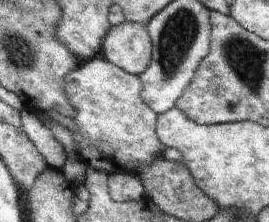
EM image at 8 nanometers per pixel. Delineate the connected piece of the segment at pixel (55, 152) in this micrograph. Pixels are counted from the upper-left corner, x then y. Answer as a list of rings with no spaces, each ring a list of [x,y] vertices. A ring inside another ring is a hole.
[[[24,107],[18,112],[21,116],[22,130],[33,142],[37,151],[45,158],[51,169],[61,171],[63,165],[65,165],[65,148],[53,136],[52,132],[39,121],[39,117],[31,109]]]

